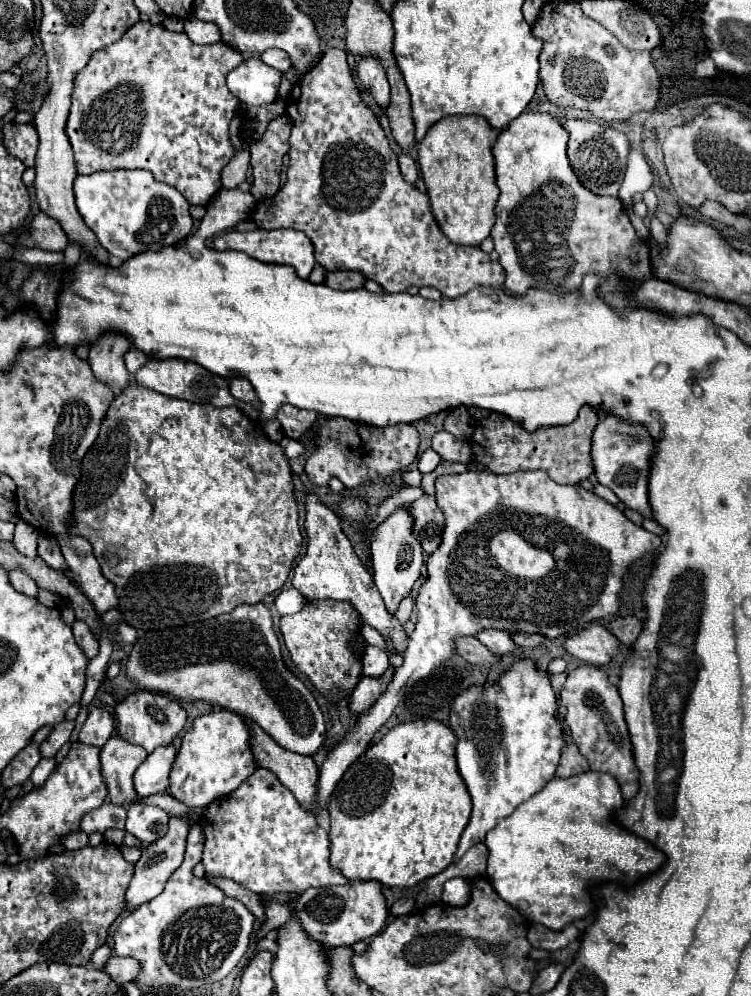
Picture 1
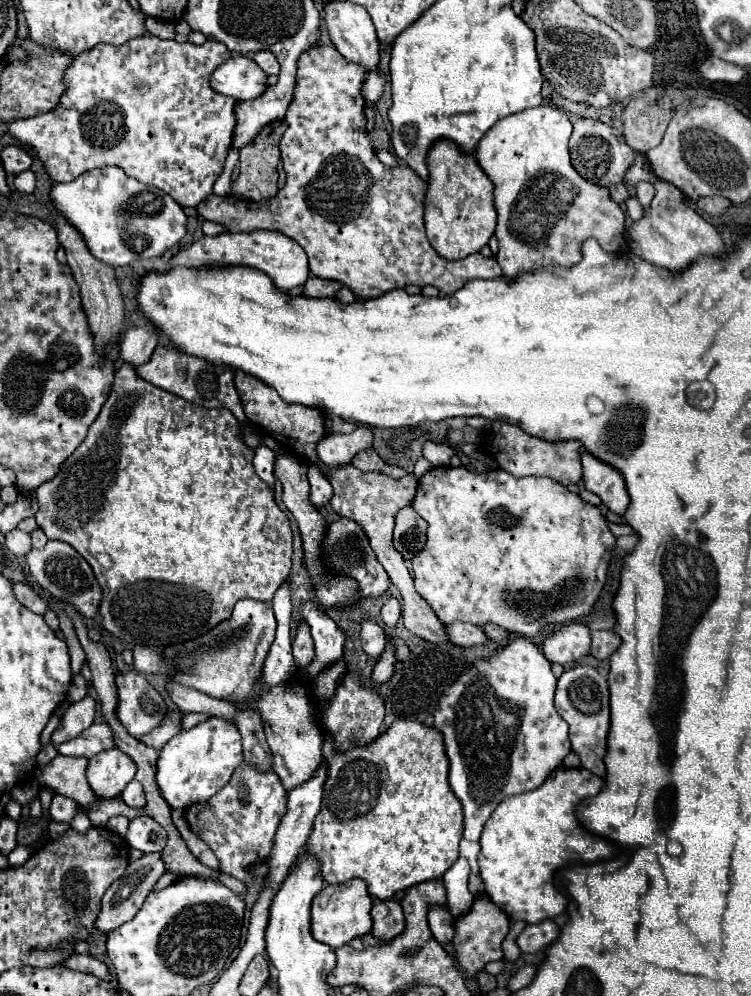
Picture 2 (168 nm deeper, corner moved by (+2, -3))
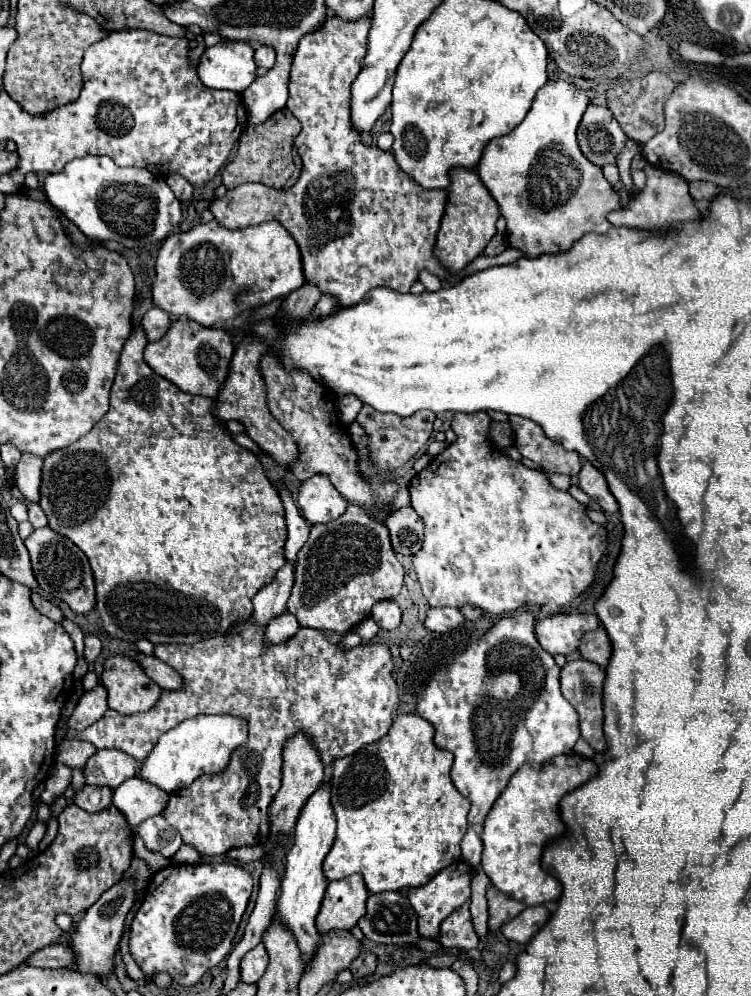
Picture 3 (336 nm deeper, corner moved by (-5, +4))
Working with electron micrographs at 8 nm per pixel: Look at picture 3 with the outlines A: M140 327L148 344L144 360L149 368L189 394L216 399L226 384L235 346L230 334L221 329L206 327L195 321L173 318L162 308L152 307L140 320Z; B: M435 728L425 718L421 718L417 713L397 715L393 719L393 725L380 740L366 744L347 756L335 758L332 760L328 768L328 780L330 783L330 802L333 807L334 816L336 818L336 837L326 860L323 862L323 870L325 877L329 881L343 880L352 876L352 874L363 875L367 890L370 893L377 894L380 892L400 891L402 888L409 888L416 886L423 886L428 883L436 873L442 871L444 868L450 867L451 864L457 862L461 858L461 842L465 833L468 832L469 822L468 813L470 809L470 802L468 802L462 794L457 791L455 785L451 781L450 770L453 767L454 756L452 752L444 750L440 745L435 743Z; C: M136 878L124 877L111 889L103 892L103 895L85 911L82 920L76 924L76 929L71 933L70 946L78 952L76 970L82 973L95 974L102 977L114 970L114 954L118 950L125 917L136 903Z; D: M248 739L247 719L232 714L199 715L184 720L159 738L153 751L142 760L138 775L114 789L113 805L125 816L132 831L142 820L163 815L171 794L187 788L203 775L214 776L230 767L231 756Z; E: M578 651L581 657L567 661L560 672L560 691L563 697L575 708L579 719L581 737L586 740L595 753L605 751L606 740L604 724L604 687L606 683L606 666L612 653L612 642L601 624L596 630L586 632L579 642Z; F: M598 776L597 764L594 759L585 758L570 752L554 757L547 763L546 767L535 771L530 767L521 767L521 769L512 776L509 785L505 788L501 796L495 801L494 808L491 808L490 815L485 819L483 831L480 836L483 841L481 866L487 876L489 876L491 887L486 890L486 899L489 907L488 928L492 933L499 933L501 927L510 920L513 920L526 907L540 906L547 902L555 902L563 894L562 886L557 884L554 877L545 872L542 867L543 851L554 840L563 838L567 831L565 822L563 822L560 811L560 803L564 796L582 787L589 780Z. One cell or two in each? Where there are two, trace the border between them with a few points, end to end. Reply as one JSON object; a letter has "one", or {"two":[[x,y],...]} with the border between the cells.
{"A":{"two":[[174,319],[160,339],[148,343]]},"B":"one","C":"one","D":{"two":[[137,775],[154,785],[170,794]]},"E":{"two":[[581,657],[594,661],[605,669]]},"F":{"two":[[491,887],[493,886],[506,893],[525,907]]}}

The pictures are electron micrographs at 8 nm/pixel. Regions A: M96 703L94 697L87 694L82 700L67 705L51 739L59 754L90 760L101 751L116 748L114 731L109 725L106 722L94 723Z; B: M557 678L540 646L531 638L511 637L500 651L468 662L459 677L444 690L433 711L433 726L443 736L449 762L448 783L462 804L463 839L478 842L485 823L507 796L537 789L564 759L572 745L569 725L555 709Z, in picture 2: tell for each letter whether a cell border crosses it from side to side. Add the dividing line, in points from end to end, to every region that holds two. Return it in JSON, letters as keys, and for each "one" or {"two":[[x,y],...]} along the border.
{"A":{"two":[[94,723],[90,724],[74,738],[55,746]]},"B":"one"}

